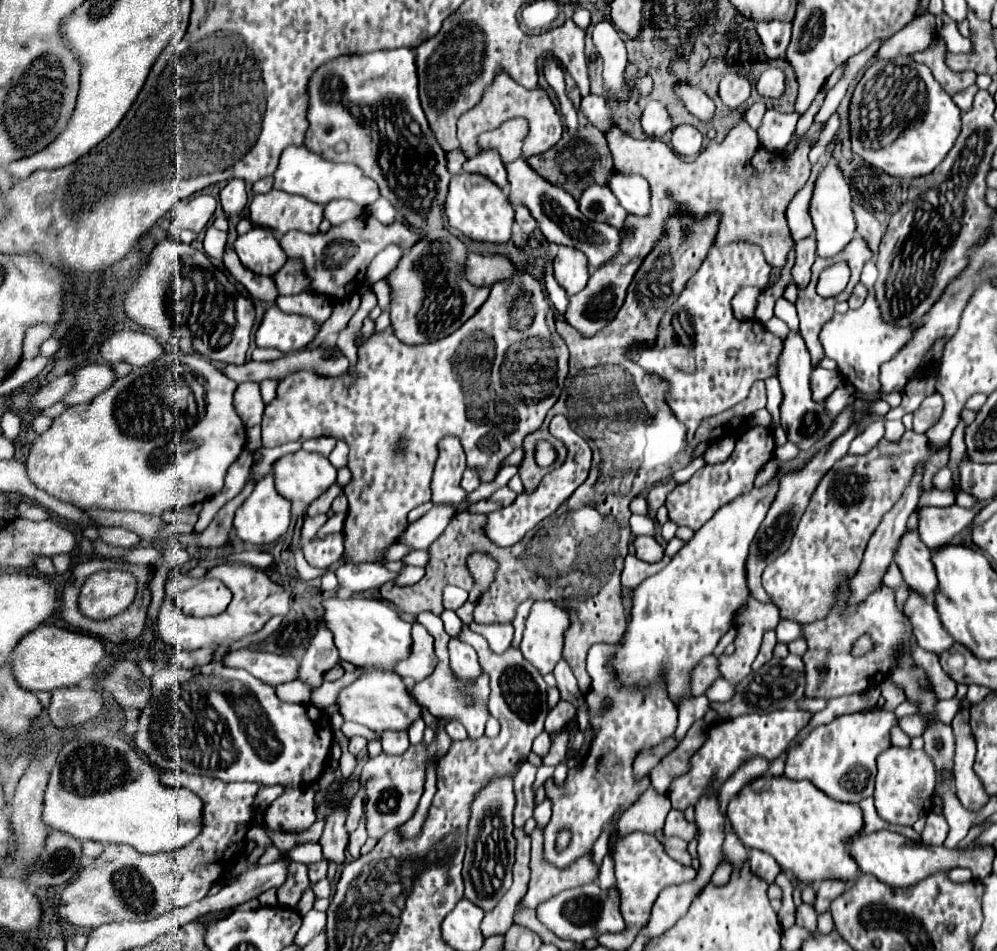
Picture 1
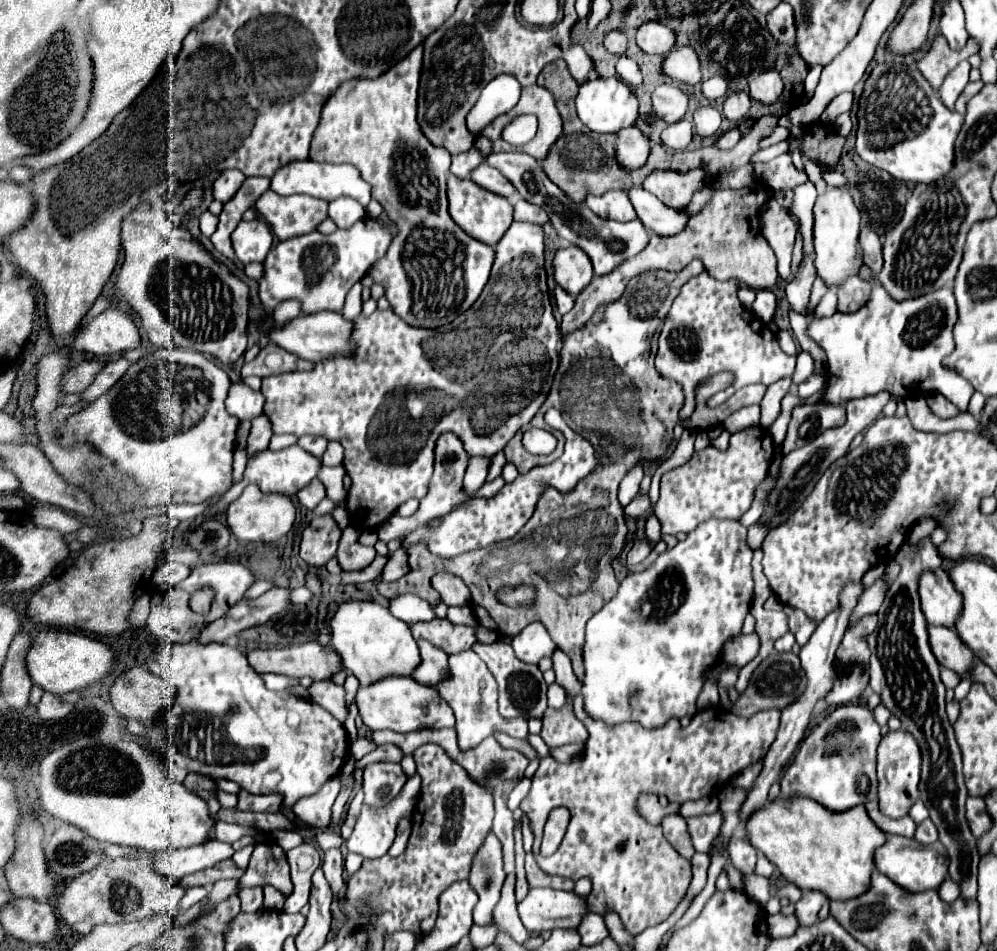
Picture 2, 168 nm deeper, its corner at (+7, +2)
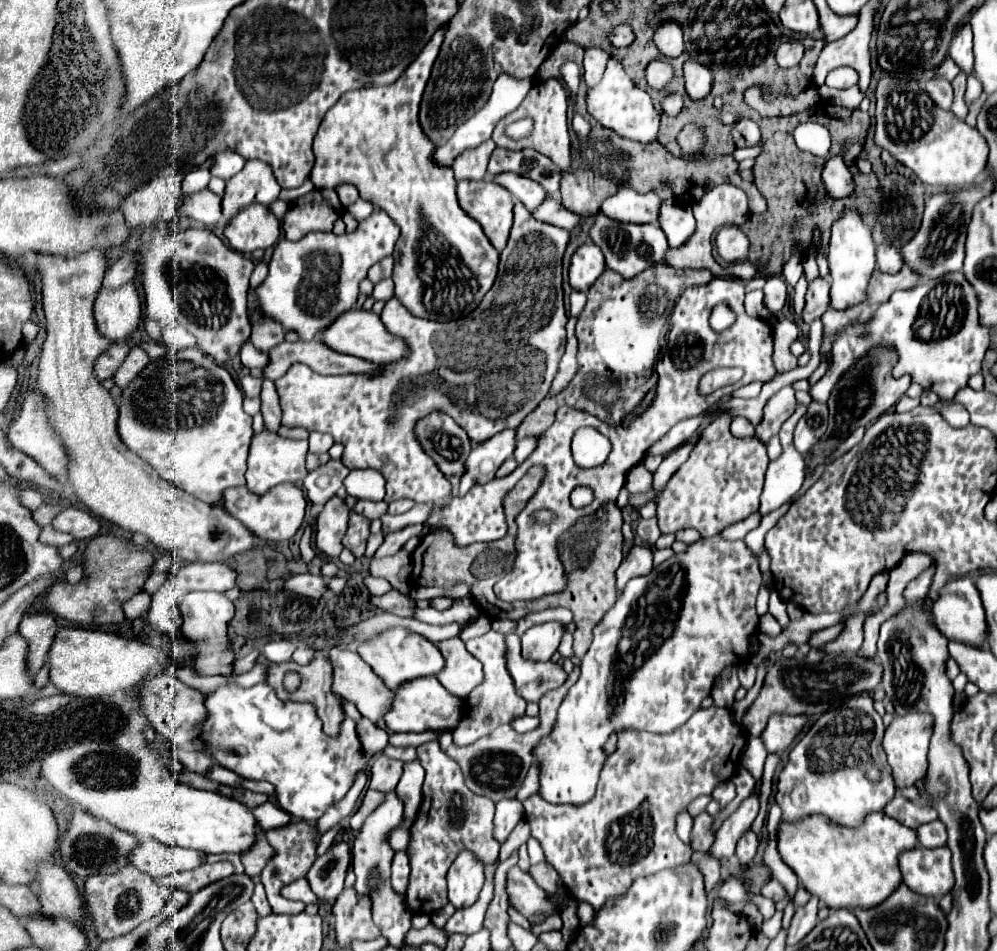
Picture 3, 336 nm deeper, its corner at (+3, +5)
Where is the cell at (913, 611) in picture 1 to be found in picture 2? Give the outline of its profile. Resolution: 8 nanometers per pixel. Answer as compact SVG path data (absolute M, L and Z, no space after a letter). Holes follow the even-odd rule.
M934 625L928 627L928 633L930 633L932 651L936 659L942 663L942 667L956 671L960 677L968 677L968 671L974 665L974 653L958 637L958 633L952 629L934 627Z

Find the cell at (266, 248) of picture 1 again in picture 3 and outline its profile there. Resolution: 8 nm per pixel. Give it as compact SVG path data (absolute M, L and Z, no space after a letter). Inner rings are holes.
M252 204L226 224L224 236L236 252L248 256L254 250L266 250L276 244L280 236L280 222L268 206Z

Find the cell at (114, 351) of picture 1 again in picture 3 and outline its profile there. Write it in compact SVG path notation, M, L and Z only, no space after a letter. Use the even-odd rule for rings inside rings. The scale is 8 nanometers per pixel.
M132 282L118 290L100 288L94 304L94 320L98 332L110 342L124 342L138 328L142 306Z

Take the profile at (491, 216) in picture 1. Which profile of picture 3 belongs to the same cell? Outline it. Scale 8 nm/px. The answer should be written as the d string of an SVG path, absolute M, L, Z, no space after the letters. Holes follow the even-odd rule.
M460 180L458 182L458 204L462 210L472 216L500 252L506 246L510 228L512 228L512 208L514 198L506 188L498 186L492 180Z

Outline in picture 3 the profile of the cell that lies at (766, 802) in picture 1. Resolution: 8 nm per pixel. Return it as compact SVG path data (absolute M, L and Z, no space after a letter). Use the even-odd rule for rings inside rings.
M870 812L860 828L844 828L826 816L804 816L796 824L780 822L776 840L782 860L794 870L800 884L828 908L872 908L902 882L898 854L916 846L916 832L882 812Z

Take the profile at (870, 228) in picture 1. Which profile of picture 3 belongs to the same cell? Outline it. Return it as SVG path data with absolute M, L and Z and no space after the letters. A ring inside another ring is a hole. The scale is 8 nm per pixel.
M878 244L876 246L876 262L882 272L886 274L896 274L902 268L902 256L894 246L888 244Z

